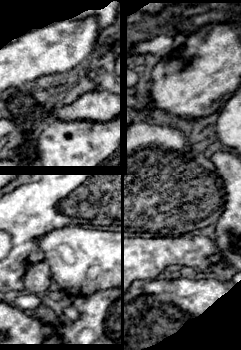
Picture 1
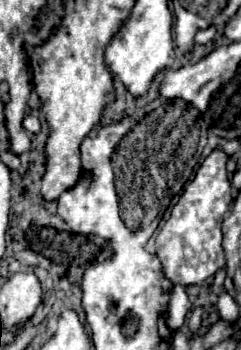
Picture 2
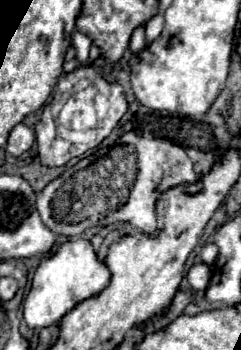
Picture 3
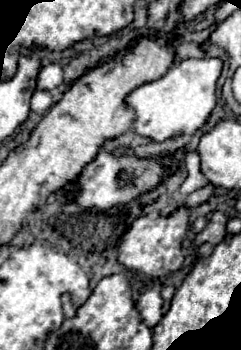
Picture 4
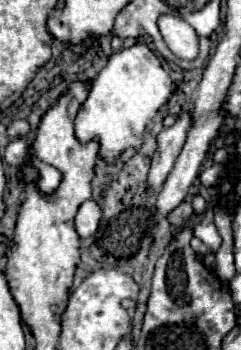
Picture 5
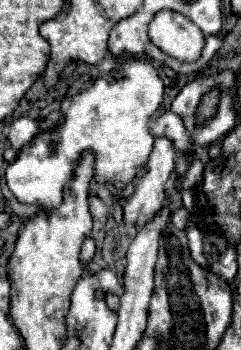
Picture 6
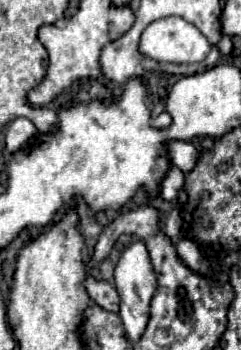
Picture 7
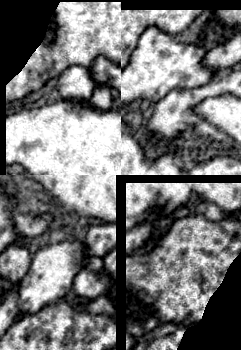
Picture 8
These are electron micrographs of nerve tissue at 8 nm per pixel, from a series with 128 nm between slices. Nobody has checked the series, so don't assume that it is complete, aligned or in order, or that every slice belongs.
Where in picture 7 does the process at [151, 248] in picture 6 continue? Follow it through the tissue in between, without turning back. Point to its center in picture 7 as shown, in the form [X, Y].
[136, 282]

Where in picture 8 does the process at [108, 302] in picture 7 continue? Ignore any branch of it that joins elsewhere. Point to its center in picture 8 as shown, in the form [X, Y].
[13, 262]

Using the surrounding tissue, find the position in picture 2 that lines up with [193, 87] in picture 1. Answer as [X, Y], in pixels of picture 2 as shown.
[80, 74]

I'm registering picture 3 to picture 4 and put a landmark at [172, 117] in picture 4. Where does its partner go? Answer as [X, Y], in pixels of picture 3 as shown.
[78, 247]

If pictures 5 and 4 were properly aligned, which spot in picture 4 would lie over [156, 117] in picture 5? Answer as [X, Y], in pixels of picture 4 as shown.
[181, 143]

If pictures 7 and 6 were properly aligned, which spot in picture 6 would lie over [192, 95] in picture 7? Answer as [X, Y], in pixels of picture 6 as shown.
[192, 95]

